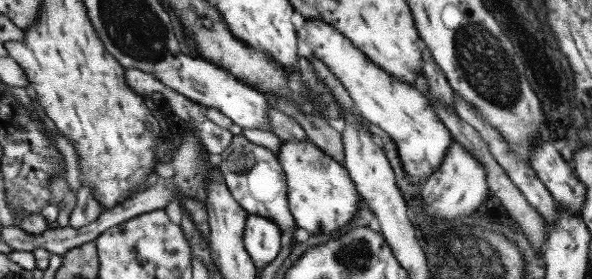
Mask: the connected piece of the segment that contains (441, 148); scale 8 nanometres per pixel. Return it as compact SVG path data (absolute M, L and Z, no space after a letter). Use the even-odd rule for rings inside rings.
M305 19L296 35L306 55L324 63L326 69L338 79L358 114L390 136L403 172L409 175L407 179L410 184L422 185L428 175L439 169L451 145L451 135L419 91L396 78L390 78L390 74L374 66L364 53L358 52L345 37L321 19Z

